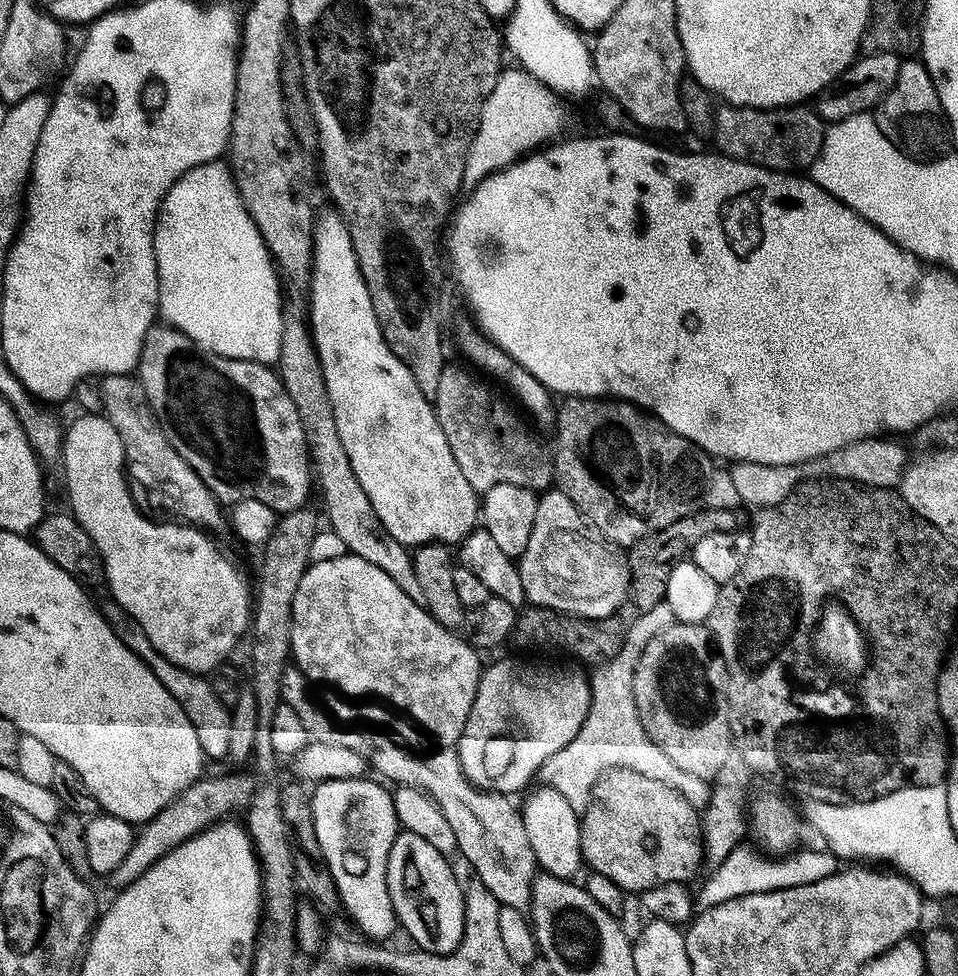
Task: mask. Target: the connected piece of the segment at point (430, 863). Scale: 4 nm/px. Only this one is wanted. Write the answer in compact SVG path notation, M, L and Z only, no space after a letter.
M401 831L388 855L388 893L398 917L401 929L408 931L415 947L421 953L433 956L450 954L458 946L464 933L464 889L461 881L456 881L452 868L448 865L449 857L430 846L425 838L408 831Z

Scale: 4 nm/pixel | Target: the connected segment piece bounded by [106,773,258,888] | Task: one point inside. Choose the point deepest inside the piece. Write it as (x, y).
(207, 801)

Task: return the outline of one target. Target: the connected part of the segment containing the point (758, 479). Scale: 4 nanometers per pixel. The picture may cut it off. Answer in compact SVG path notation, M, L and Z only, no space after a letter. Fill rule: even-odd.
M877 438L875 440L859 440L857 444L851 444L845 448L834 450L825 456L819 456L817 460L807 460L804 464L787 464L786 466L770 466L769 464L759 464L758 462L736 462L731 465L730 475L734 484L734 490L738 490L738 498L741 505L749 504L753 510L778 506L778 502L790 498L791 494L800 484L807 483L808 480L823 478L826 480L849 480L855 484L865 484L875 488L895 489L899 485L900 479L904 477L904 470L910 463L910 456L907 456L892 438Z

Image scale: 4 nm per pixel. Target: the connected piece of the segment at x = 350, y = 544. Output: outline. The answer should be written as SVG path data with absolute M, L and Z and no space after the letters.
M291 308L284 314L282 350L278 362L278 375L284 389L290 394L303 424L308 454L309 457L312 456L314 462L314 466L312 465L314 476L318 488L320 484L323 491L322 498L329 529L338 534L351 555L364 558L371 565L378 566L380 570L390 575L390 578L394 578L395 585L399 589L408 596L415 597L418 592L418 578L414 573L411 553L404 544L398 542L381 526L380 519L374 514L374 508L370 505L366 492L362 490L353 467L350 466L350 458L343 449L337 423L334 421L333 408L325 388L315 341L307 323L305 321L303 323L297 312Z

